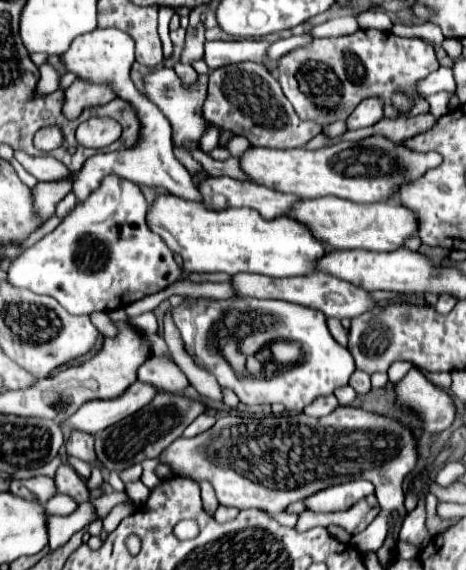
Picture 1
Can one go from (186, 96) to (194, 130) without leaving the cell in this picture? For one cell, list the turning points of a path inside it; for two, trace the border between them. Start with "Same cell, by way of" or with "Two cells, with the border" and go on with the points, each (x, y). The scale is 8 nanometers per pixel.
Same cell, by way of (186, 113)

